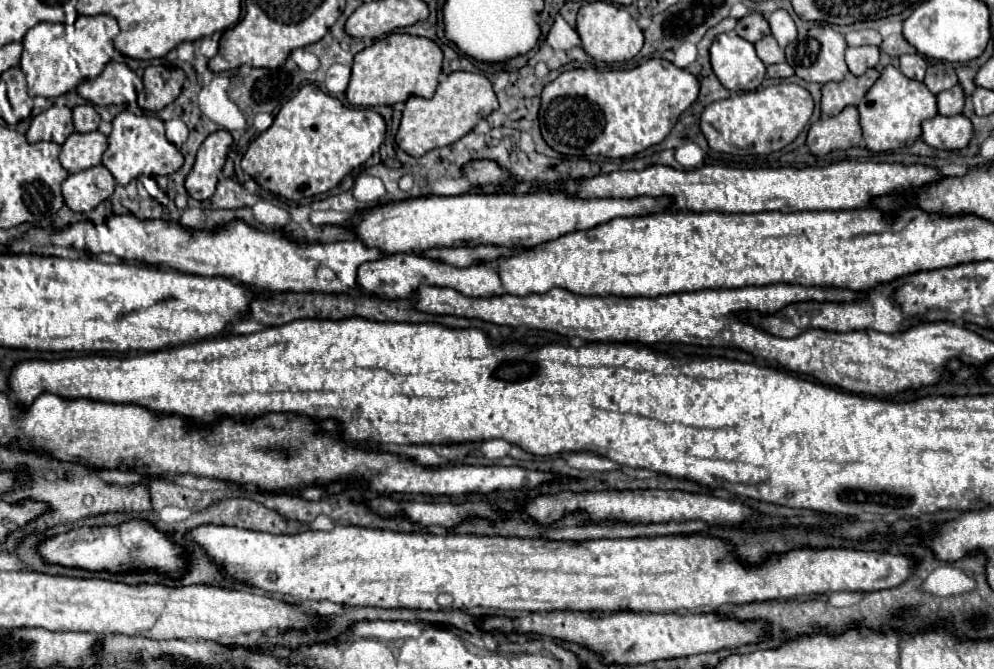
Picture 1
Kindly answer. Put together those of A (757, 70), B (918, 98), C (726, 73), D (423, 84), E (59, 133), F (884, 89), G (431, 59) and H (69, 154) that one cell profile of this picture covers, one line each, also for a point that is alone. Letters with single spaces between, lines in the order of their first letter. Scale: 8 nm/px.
A C
B F
D G
E
H

